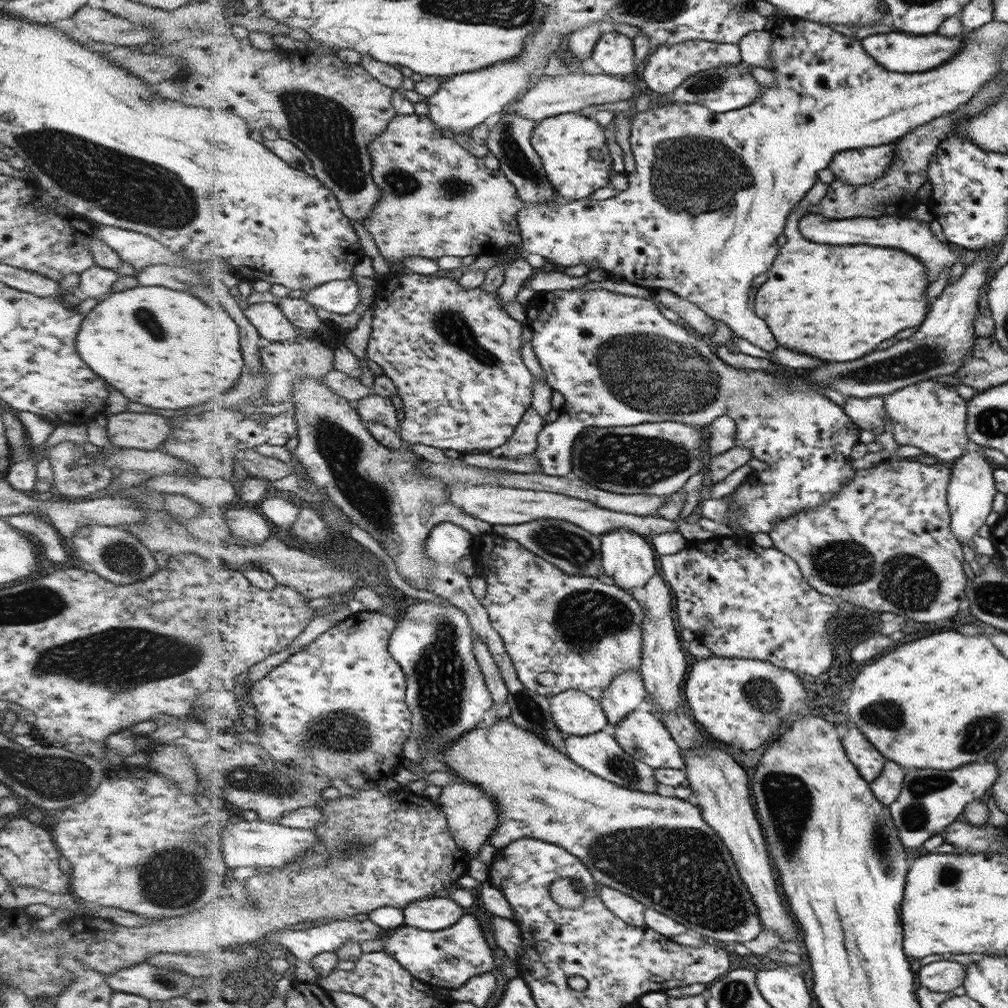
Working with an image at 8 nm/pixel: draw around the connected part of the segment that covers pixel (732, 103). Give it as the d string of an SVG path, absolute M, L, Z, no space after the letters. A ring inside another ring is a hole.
M741 60L738 64L718 66L718 68L709 68L704 72L698 72L698 74L684 80L680 86L671 92L672 102L698 104L716 113L740 110L760 97L759 90L762 88L750 72L749 66Z

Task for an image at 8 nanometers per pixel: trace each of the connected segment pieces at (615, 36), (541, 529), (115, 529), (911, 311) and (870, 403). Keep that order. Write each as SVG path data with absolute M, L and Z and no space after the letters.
M615 30L602 32L594 45L592 60L608 75L630 75L634 72L632 40Z
M541 518L517 525L494 525L492 532L501 537L517 539L526 550L533 551L548 562L561 567L566 574L597 577L602 574L601 536L590 533L565 520Z
M82 526L74 532L71 544L77 558L86 562L96 574L114 584L146 580L159 569L152 551L124 526Z
M817 180L817 183L810 189L806 196L802 198L799 204L796 206L794 214L790 215L789 222L785 226L786 244L782 246L781 254L778 254L778 262L774 262L774 270L770 270L768 274L768 280L755 291L752 298L755 300L753 308L755 313L762 314L762 318L766 318L766 322L770 322L770 326L774 326L774 334L778 334L778 342L782 342L782 346L786 348L792 348L792 350L798 350L802 354L812 354L812 356L818 356L826 362L850 362L865 357L868 352L876 350L876 346L888 338L892 338L894 334L898 334L900 330L906 330L906 328L914 328L918 324L923 324L924 316L928 312L928 298L924 296L926 288L930 286L928 284L929 272L922 261L919 261L914 255L906 254L906 251L894 249L894 248L872 248L872 246L866 246L866 244L858 244L858 246L826 246L826 244L818 244L816 242L808 242L806 238L802 236L798 231L798 221L802 216L802 212L806 210L806 207L810 204L818 204L824 195L829 190L829 186Z
M845 396L843 404L848 415L859 427L869 430L874 435L889 432L888 412L882 397L856 398Z

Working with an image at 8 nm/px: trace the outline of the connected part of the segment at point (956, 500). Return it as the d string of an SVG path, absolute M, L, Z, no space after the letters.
M982 450L965 451L957 458L951 470L952 480L948 488L951 529L958 539L970 546L968 540L978 532L978 528L986 522L986 516L993 510L993 500L997 494L997 486L994 486L995 470L982 454Z

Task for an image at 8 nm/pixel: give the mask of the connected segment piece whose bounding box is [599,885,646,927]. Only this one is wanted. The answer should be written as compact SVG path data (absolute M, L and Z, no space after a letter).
M601 885L599 890L602 902L606 906L610 906L610 910L614 910L613 913L618 918L621 918L633 927L643 927L645 925L646 908L644 904L606 885Z

